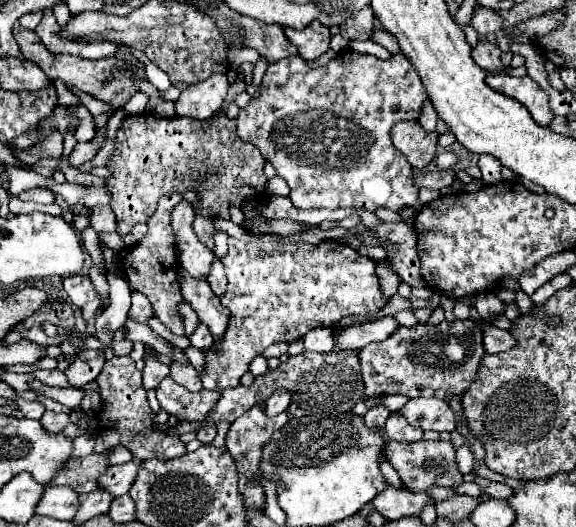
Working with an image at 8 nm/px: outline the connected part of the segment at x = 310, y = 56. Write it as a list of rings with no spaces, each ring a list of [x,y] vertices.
[[[311,22],[303,30],[285,28],[285,36],[297,46],[299,56],[305,60],[315,60],[329,50],[329,28],[321,22]]]

